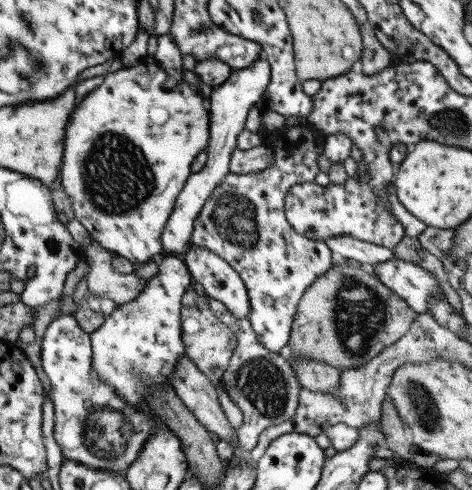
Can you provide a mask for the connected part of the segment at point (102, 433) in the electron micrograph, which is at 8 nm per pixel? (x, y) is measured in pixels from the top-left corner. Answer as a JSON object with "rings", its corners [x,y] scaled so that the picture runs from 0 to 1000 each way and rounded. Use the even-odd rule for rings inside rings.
{"rings":[[[155,645],[117,647],[97,665],[85,700],[85,745],[106,786],[110,888],[131,935],[199,957],[261,963],[326,882],[326,863],[242,806],[233,786],[195,769],[191,727],[189,684],[174,676]]]}

